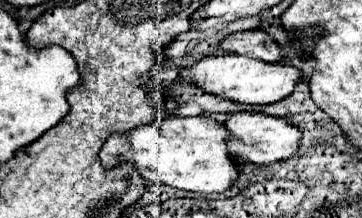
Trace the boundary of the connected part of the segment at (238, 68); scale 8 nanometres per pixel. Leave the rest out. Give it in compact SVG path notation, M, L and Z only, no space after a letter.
M223 54L223 56L203 58L195 66L183 70L179 78L185 78L201 86L205 92L221 94L227 100L235 100L241 104L273 104L287 98L293 92L295 84L299 84L301 80L301 70L283 62L271 64L271 62L263 62L263 60L255 60L255 58L247 58L239 54L233 54L233 56Z

